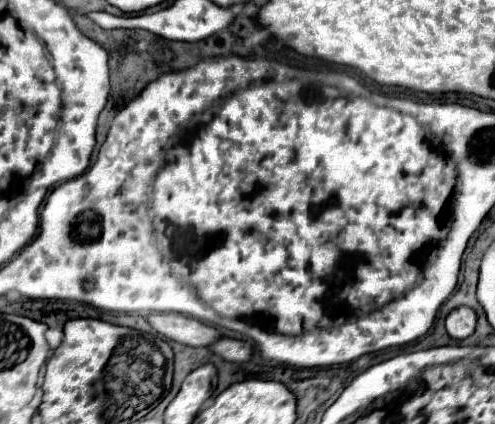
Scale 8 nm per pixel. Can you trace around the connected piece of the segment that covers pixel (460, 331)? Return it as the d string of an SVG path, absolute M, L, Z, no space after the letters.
M459 306L455 310L449 312L445 326L447 326L447 334L455 340L463 340L467 336L473 334L475 330L475 322L477 322L477 314L473 308L469 306Z

